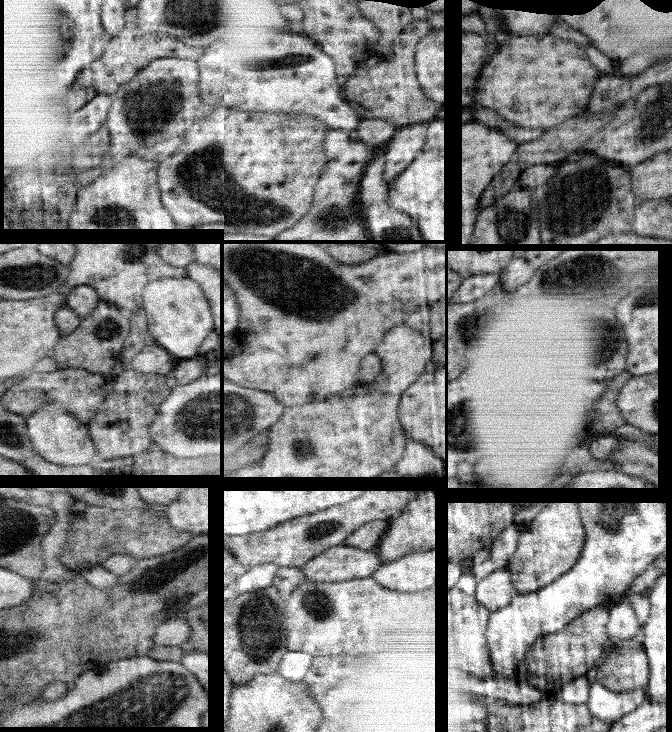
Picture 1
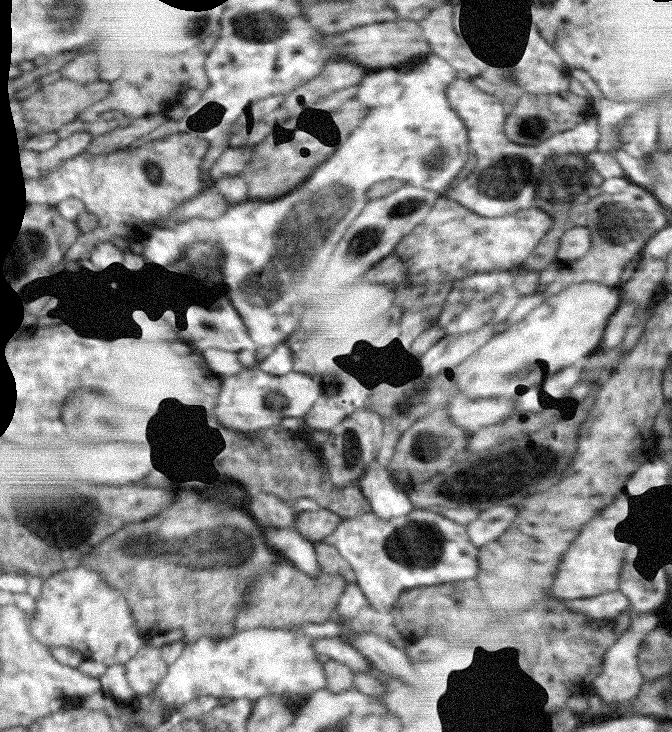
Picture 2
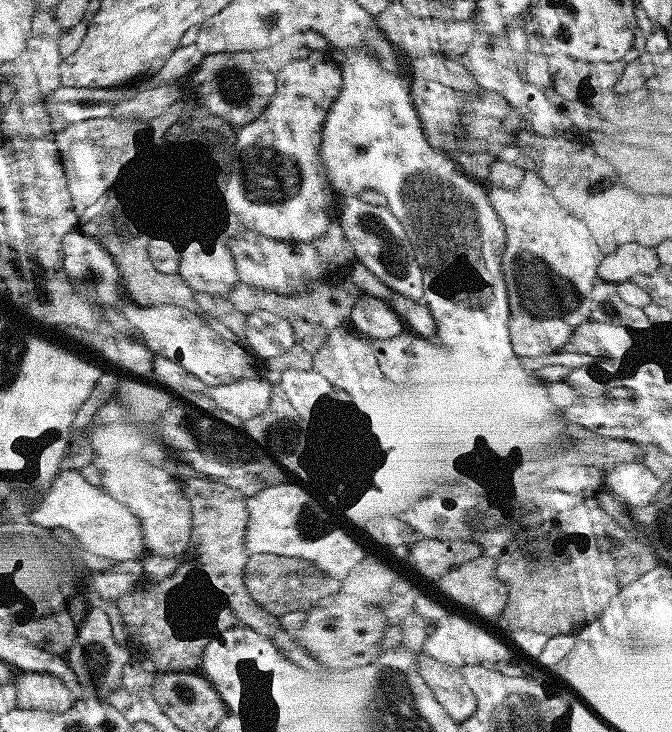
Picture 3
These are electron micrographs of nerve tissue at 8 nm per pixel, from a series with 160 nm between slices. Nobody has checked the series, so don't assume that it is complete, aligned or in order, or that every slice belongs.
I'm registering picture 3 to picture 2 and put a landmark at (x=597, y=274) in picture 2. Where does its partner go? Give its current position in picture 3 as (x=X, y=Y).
(x=149, y=288)

